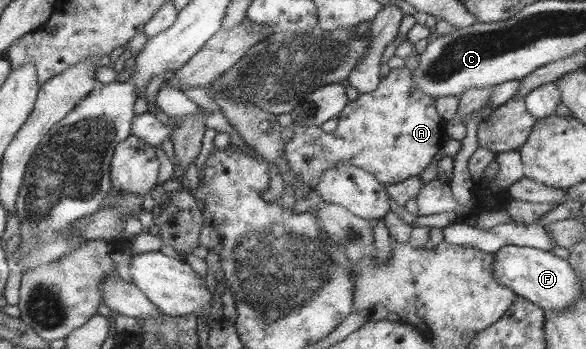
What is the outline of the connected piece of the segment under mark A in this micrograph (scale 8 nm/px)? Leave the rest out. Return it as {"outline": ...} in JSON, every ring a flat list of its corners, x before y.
{"outline":[[402,66,389,69,388,74,380,79,373,92,361,94,343,108,338,116,337,126,330,133,324,133,319,126,302,128,291,124,293,137,284,144,283,156,288,171,305,186,313,188,320,179,323,171,334,164,353,164,357,168,365,169,378,179,379,184,397,184,405,182,409,176,423,176,431,164,435,164,435,156,443,152,443,144,447,144,447,120,439,116,439,100,434,96,422,93,411,80,410,71]]}

